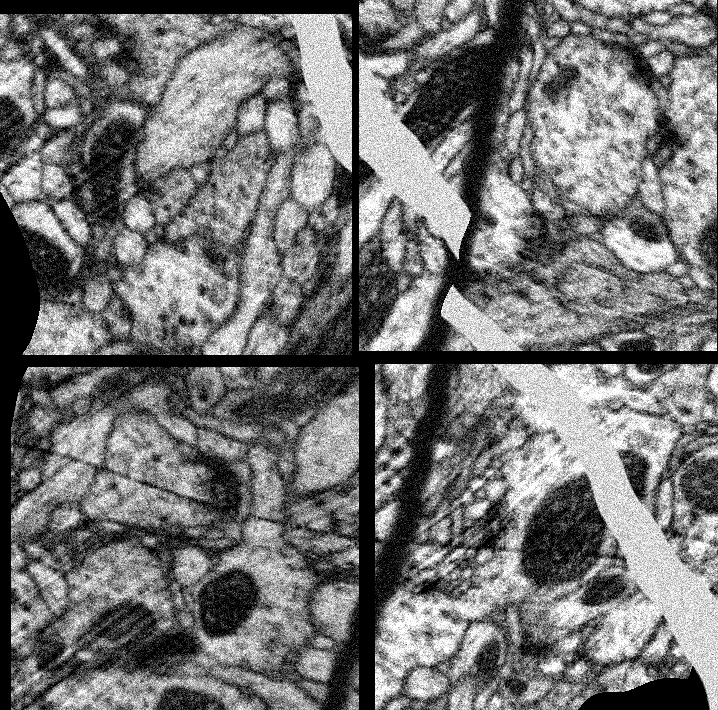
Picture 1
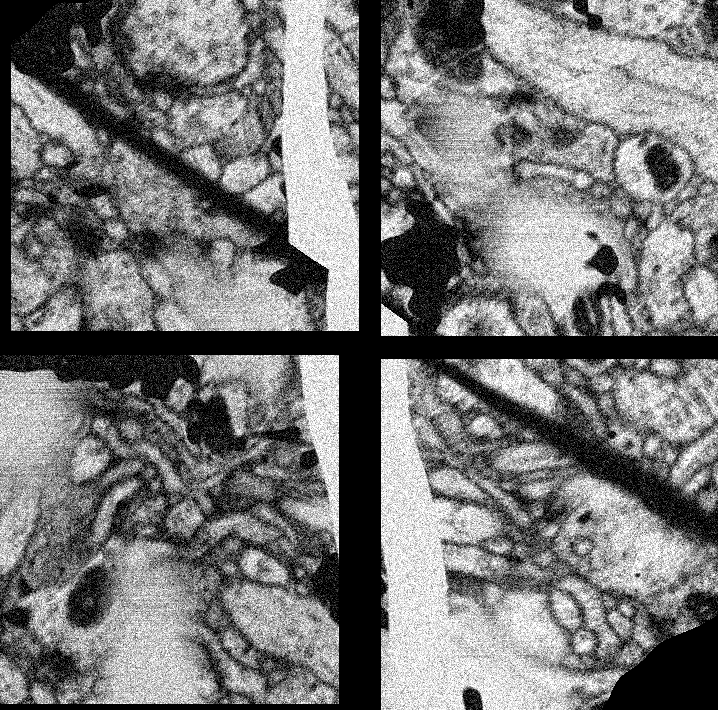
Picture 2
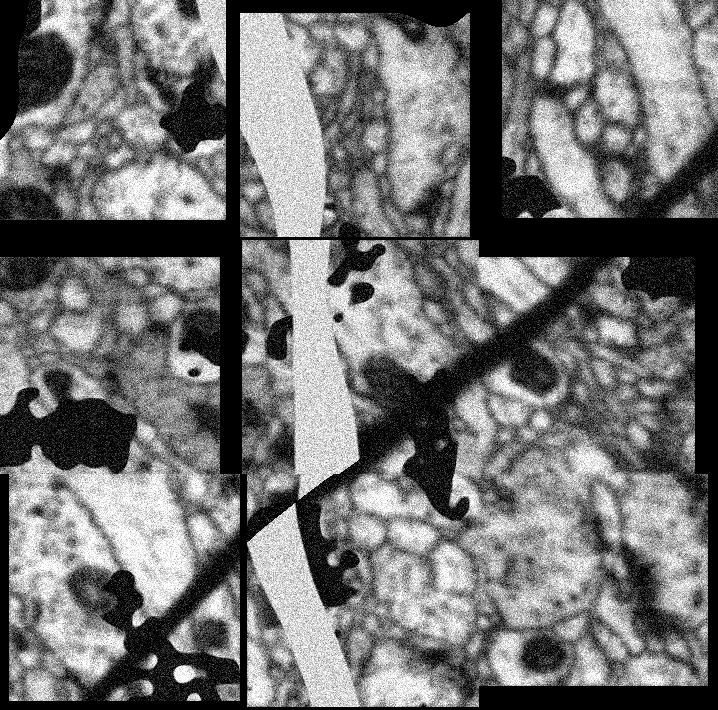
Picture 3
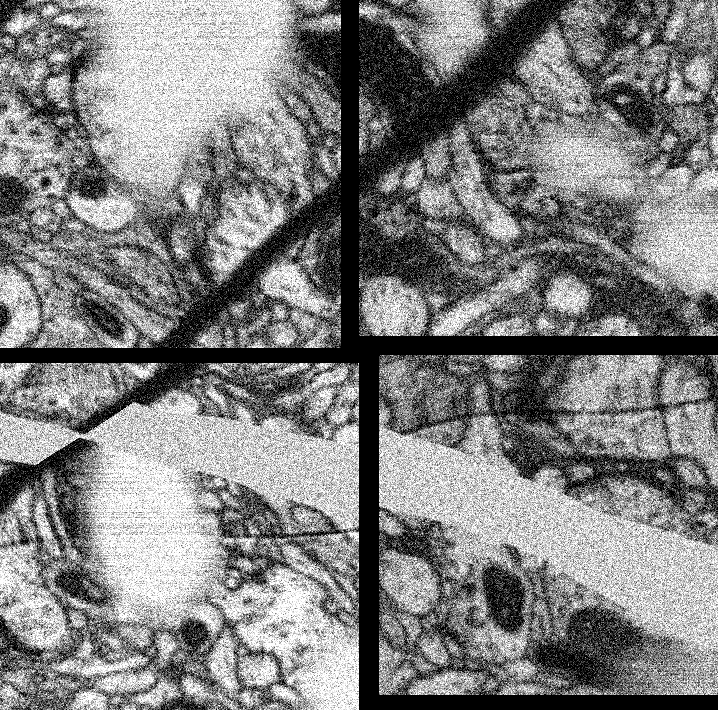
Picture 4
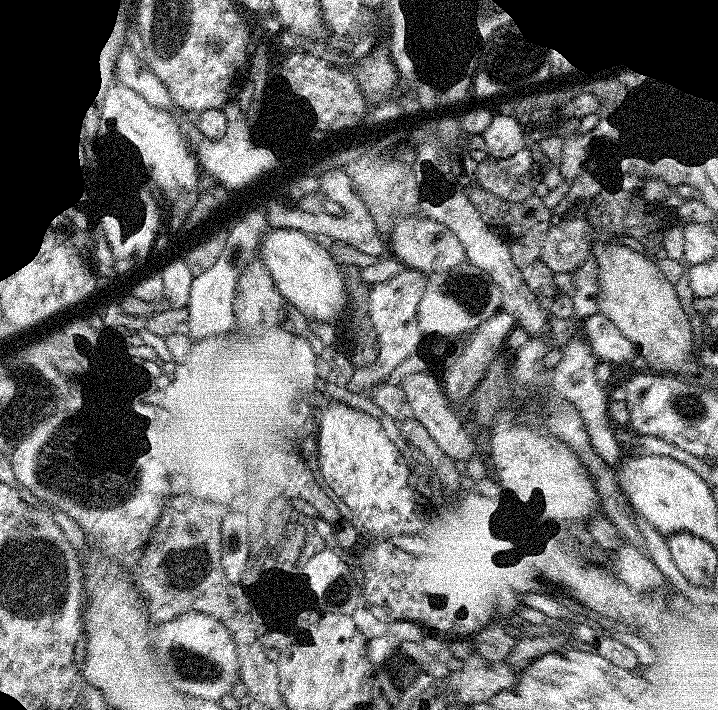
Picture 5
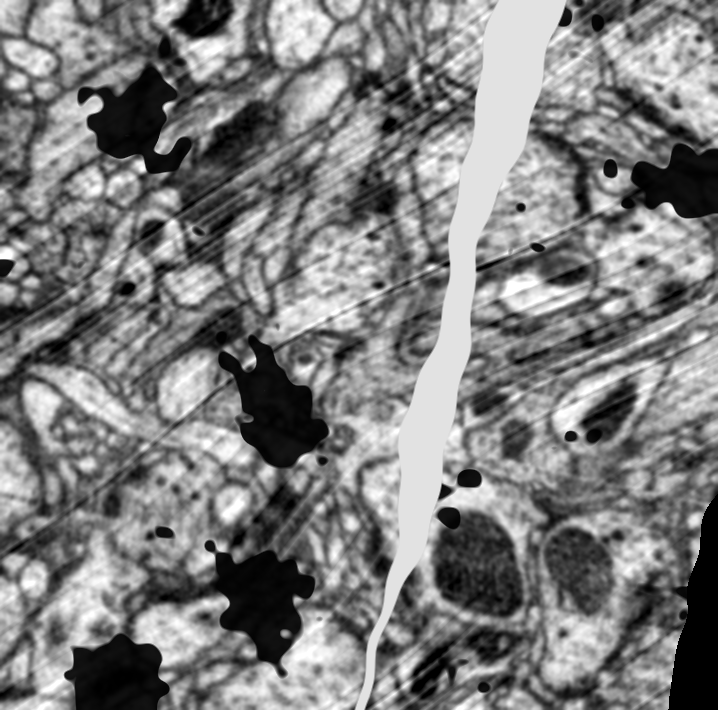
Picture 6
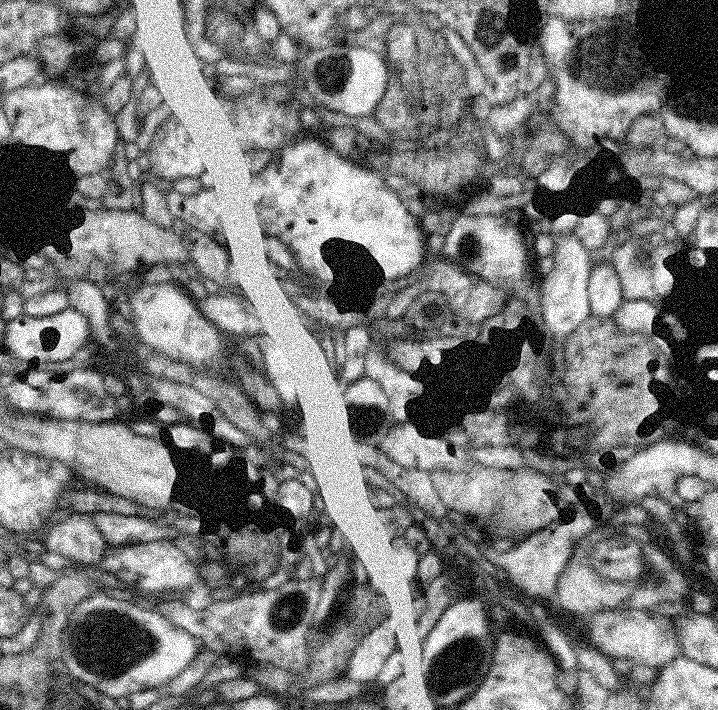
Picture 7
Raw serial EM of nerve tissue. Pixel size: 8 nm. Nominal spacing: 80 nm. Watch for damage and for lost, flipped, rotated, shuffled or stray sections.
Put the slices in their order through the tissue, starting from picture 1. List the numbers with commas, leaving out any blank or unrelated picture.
1, 4, 6, 5, 7, 2, 3

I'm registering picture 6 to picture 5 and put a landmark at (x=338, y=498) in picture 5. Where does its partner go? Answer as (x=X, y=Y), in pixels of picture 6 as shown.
(x=386, y=295)

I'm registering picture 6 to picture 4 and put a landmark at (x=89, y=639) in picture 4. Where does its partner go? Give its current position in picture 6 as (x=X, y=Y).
(x=515, y=685)

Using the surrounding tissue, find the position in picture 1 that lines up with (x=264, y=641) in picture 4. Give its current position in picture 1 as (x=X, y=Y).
(x=428, y=654)

